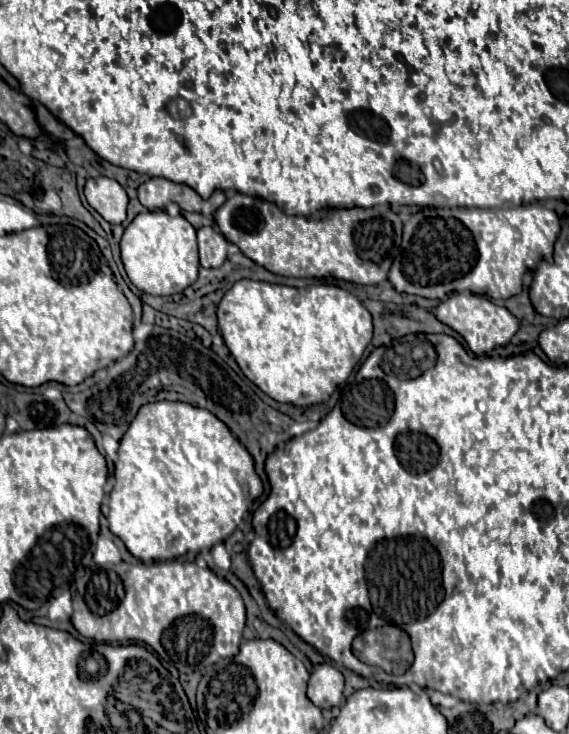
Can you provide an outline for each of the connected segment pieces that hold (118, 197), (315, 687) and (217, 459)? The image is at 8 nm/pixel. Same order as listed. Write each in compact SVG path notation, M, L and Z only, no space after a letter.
M88 178L84 196L88 204L110 224L120 224L126 220L128 196L124 188L112 178Z
M330 664L314 666L308 680L308 698L320 708L338 706L342 700L344 676Z
M150 402L144 404L136 418L132 420L132 424L128 426L126 434L120 440L120 450L118 450L118 460L116 460L116 472L114 472L114 488L110 492L110 514L108 514L108 522L110 522L110 532L116 534L124 546L128 548L130 554L134 554L140 560L170 560L170 558L178 558L186 552L200 552L202 548L212 548L218 542L224 542L242 522L244 512L250 508L250 504L262 494L262 480L256 476L254 472L254 462L252 456L248 454L248 450L238 442L238 438L228 430L228 426L224 422L220 422L212 412L204 410L204 408L196 408L192 404L184 404L184 402Z

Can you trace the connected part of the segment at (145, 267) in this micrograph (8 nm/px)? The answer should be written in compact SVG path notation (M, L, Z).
M162 210L138 214L124 230L122 242L122 264L130 282L152 296L170 296L188 288L198 278L198 246L196 230L184 216L168 216Z

